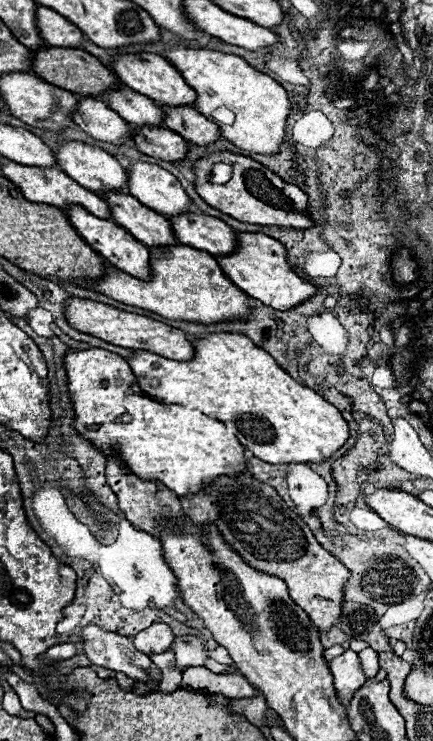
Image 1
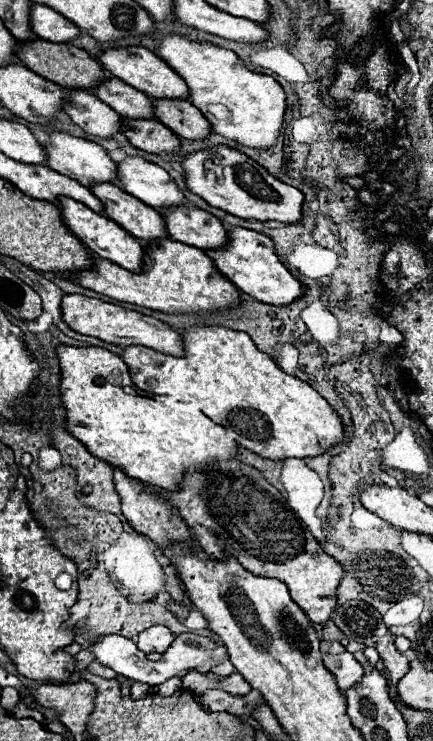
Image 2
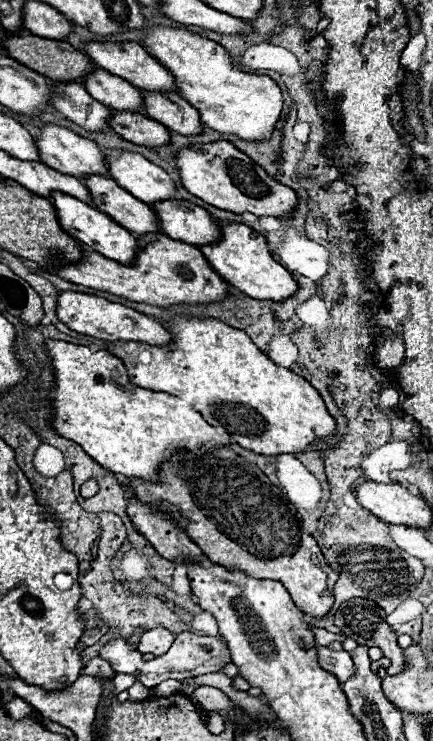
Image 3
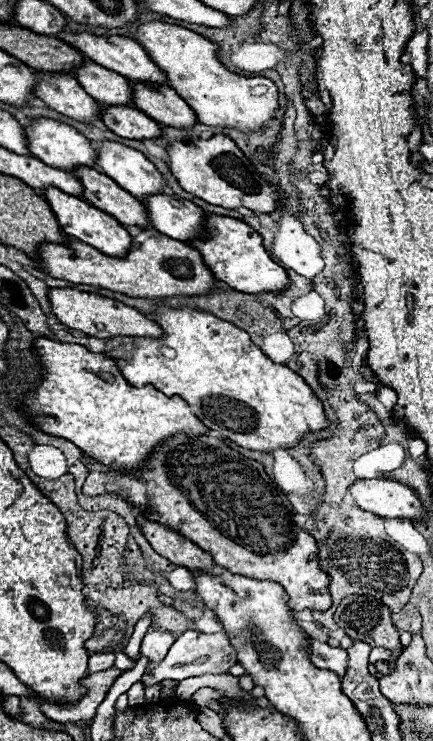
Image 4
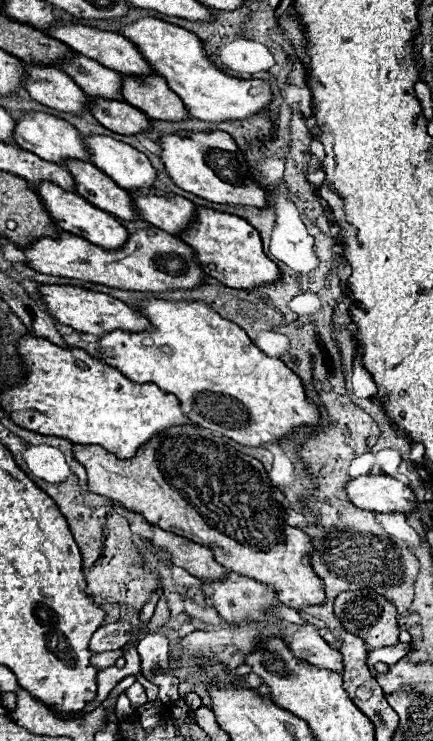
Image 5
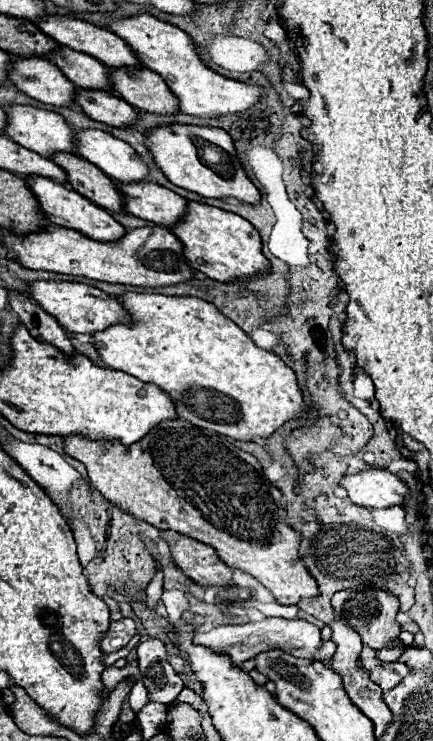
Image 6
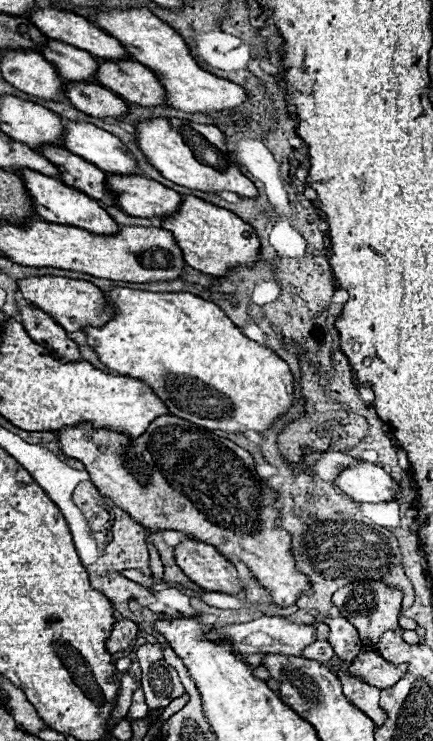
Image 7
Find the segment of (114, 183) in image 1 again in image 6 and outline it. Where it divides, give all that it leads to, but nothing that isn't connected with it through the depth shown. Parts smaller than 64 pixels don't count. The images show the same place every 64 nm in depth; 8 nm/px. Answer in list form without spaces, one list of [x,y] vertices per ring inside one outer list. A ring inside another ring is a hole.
[[[10,106],[6,114],[8,114],[6,134],[16,144],[20,144],[20,146],[44,156],[44,158],[52,158],[58,152],[76,154],[76,152],[72,152],[76,130],[70,128],[60,114],[54,114],[54,112],[48,112],[48,110],[40,110],[40,108],[34,108],[34,106]]]

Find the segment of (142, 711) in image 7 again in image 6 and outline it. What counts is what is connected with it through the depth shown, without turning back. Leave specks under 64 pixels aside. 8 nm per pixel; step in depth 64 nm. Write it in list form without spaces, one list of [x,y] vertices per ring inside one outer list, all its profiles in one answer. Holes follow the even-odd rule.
[[[134,682],[134,684],[132,684],[128,700],[130,700],[130,706],[132,706],[134,712],[138,712],[142,706],[148,704],[148,692],[146,692],[146,688],[144,688],[142,682]]]

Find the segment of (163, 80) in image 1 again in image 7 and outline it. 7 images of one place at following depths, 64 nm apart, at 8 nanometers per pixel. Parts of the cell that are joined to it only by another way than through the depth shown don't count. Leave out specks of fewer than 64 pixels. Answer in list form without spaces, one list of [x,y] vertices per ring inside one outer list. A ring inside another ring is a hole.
[[[38,8],[30,14],[30,20],[48,38],[56,38],[58,42],[86,50],[102,60],[124,60],[128,56],[128,52],[124,52],[124,46],[120,46],[118,40],[112,40],[108,32],[96,28],[86,18],[76,16],[72,12],[56,8]]]

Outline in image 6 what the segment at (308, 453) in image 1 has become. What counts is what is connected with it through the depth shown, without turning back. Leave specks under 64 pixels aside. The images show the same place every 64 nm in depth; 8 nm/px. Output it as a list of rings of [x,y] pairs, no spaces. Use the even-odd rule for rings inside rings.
[[[122,294],[118,296],[118,300],[124,304],[124,308],[130,312],[132,316],[132,324],[130,326],[124,326],[124,324],[114,324],[102,332],[96,332],[94,334],[94,340],[92,344],[96,346],[100,358],[112,368],[112,370],[120,370],[120,372],[126,372],[142,382],[150,382],[150,384],[156,384],[160,386],[174,402],[176,402],[176,410],[182,418],[186,418],[188,422],[192,422],[194,426],[200,426],[200,428],[206,428],[206,430],[212,430],[212,432],[220,432],[224,436],[230,436],[234,440],[244,440],[244,442],[252,442],[254,438],[268,438],[272,436],[278,428],[282,428],[286,422],[290,420],[298,420],[298,418],[304,418],[306,416],[306,408],[304,408],[304,400],[302,400],[302,392],[300,392],[300,386],[298,386],[298,380],[296,380],[296,374],[272,352],[266,352],[262,348],[258,348],[250,336],[246,336],[246,332],[242,328],[238,328],[232,320],[228,320],[226,316],[222,316],[218,312],[218,308],[202,298],[192,298],[192,296],[162,296],[162,294]]]

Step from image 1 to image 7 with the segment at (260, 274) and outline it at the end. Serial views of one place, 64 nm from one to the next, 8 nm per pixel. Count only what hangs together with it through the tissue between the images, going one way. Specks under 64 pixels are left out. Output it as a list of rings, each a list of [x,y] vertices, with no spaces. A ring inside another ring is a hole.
[[[182,196],[180,210],[174,216],[162,220],[162,228],[172,232],[176,244],[184,252],[188,266],[210,276],[226,276],[226,272],[236,266],[252,266],[260,260],[260,242],[250,224],[230,210],[218,208],[194,196]]]

